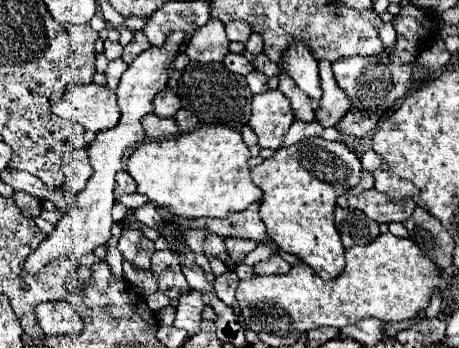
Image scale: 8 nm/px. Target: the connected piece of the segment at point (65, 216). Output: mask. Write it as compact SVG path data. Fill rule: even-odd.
M175 31L169 35L167 43L163 49L153 47L145 53L141 53L123 73L121 83L117 87L117 101L119 101L119 109L121 109L121 119L113 129L107 131L99 131L97 137L93 139L93 143L87 147L89 153L89 161L95 169L93 177L89 179L87 187L81 193L73 194L72 197L65 196L59 205L55 205L62 213L62 218L55 225L55 229L49 233L49 237L35 249L35 253L31 253L25 261L25 269L23 275L35 275L39 273L51 259L57 259L59 255L71 255L73 259L79 259L81 255L89 255L93 253L95 247L99 245L107 245L109 237L111 237L111 225L113 225L113 217L111 217L111 209L115 205L115 175L117 171L123 169L123 157L131 147L141 145L143 141L147 141L145 131L141 127L141 119L153 111L153 97L167 87L167 67L169 61L179 53L179 45L183 43L185 33Z

